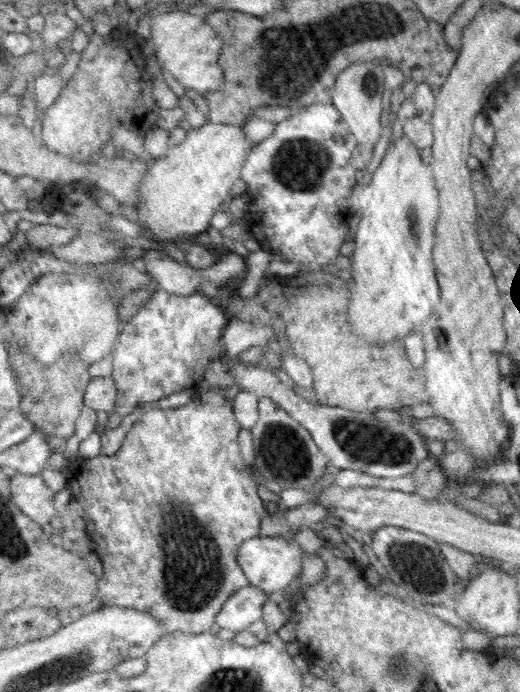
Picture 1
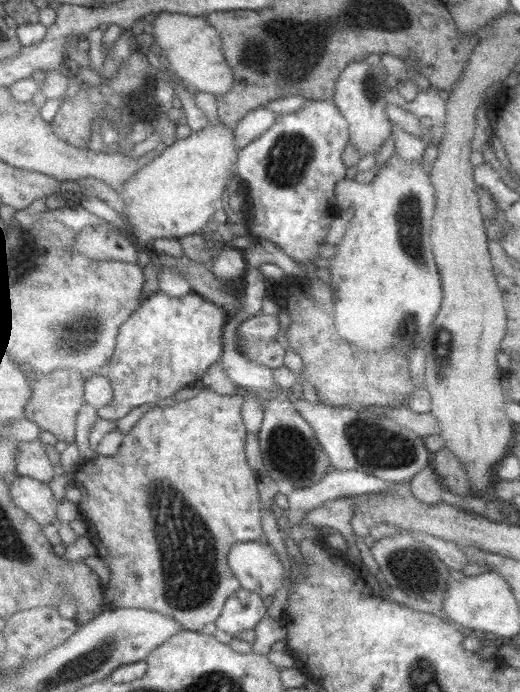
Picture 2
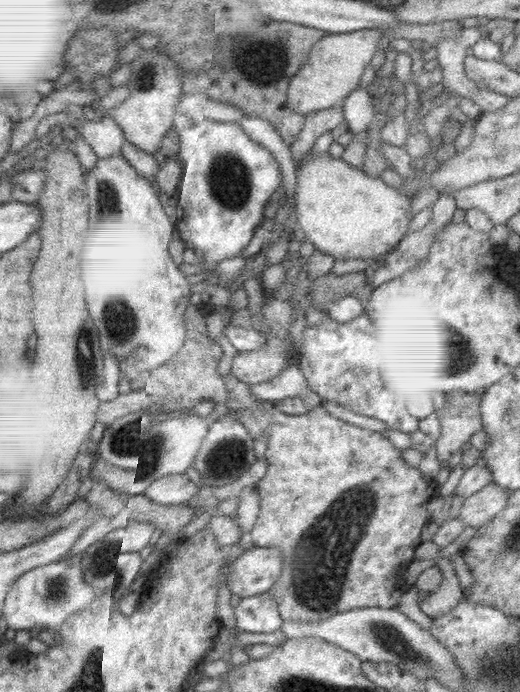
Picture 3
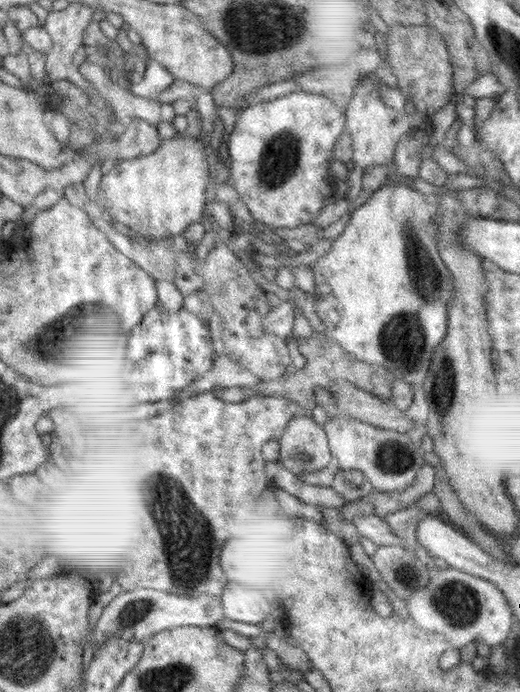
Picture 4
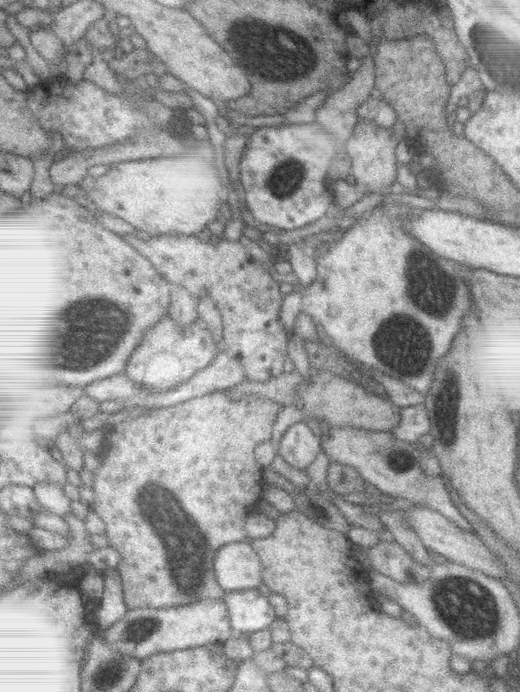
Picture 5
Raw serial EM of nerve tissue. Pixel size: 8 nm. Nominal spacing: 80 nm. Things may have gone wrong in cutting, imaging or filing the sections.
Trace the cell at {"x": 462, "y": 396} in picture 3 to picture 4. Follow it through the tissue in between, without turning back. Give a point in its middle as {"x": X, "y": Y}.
{"x": 69, "y": 429}

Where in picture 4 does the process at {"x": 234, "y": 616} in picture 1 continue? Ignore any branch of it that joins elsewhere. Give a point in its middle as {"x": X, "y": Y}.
{"x": 245, "y": 604}

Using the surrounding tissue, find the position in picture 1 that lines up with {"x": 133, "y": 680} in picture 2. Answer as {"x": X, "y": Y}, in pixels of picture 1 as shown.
{"x": 130, "y": 678}

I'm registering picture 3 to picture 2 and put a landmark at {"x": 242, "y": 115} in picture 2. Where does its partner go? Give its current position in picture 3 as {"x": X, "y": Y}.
{"x": 280, "y": 130}

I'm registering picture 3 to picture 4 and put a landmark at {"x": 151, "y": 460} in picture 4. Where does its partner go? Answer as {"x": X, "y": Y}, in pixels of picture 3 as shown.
{"x": 369, "y": 473}

